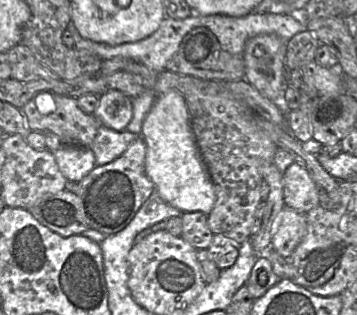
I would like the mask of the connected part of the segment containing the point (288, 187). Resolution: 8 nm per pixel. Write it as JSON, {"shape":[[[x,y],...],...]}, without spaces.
{"shape":[[[293,162],[283,173],[283,199],[286,206],[306,214],[319,205],[317,187],[308,171]]]}

